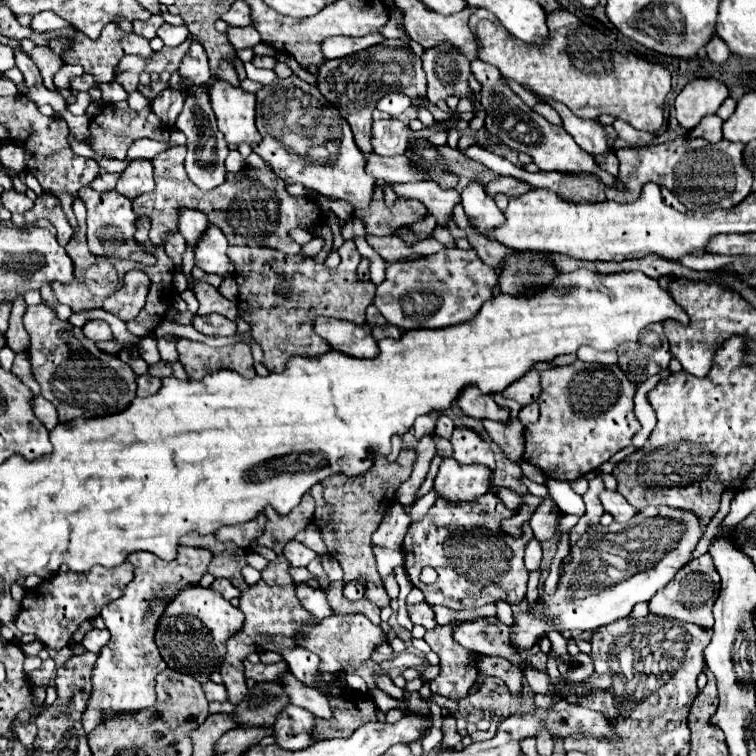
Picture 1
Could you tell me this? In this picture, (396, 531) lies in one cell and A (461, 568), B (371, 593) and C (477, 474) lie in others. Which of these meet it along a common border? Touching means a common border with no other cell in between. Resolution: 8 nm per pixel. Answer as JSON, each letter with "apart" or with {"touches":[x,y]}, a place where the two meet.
{"A":{"touches":[405,534]},"B":{"touches":[380,523]},"C":"apart"}

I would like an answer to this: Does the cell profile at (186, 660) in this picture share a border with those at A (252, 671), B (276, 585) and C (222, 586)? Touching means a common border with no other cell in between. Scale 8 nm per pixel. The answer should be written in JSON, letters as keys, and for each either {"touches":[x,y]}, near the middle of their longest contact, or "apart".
{"A":"apart","B":{"touches":[231,637]},"C":{"touches":[220,593]}}

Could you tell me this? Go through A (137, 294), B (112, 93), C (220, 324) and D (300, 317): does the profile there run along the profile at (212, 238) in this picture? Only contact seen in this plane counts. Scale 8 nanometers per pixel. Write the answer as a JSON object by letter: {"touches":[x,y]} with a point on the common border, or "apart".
{"A":"apart","B":"apart","C":"apart","D":{"touches":[231,260]}}

